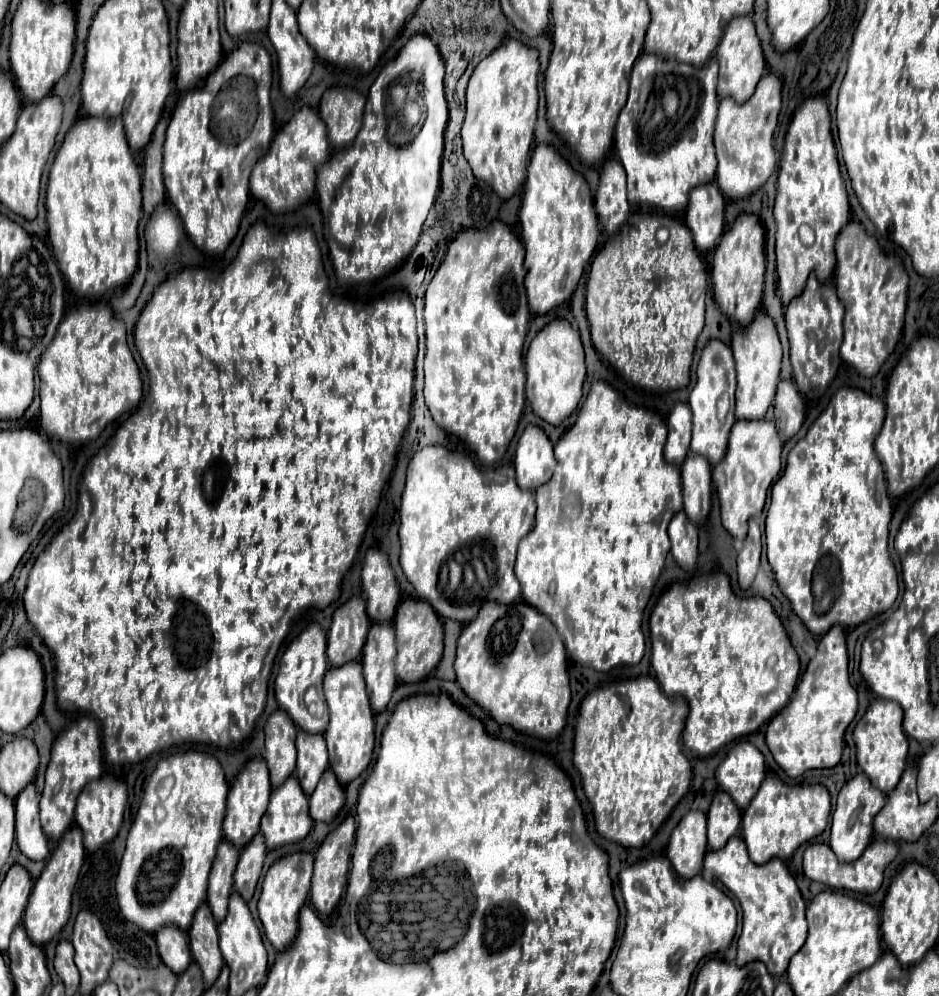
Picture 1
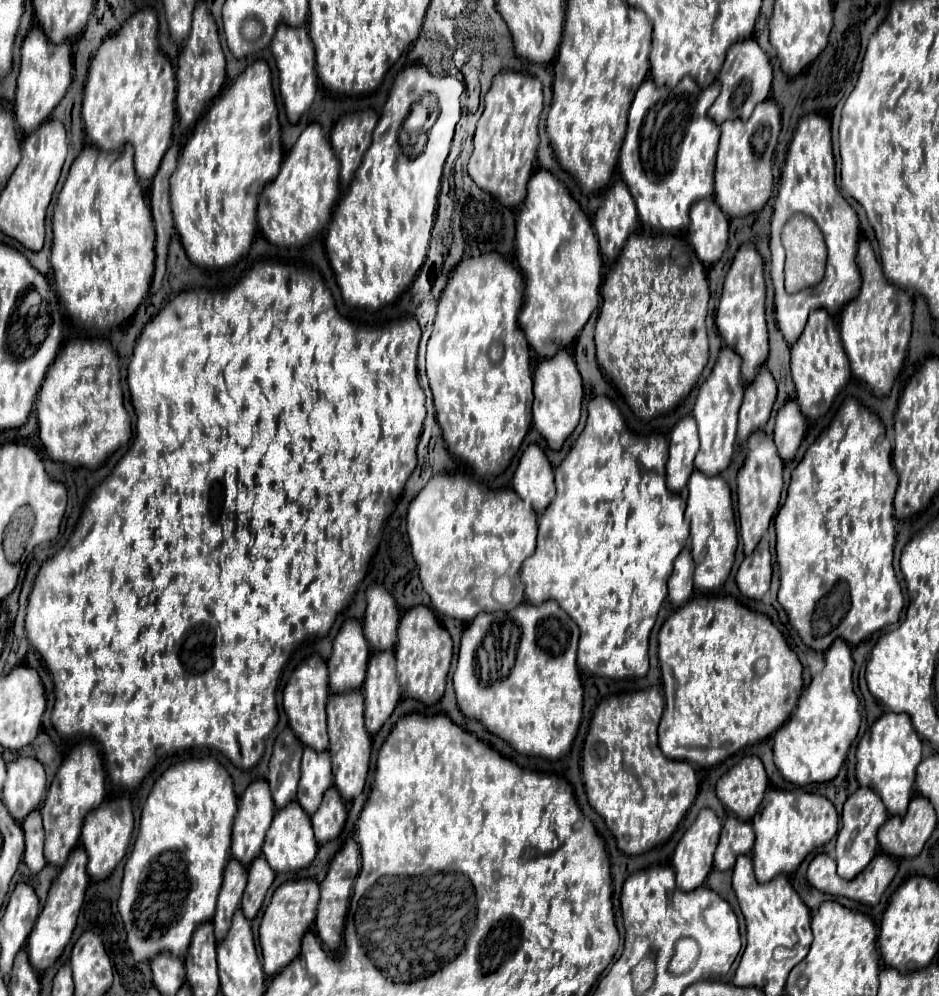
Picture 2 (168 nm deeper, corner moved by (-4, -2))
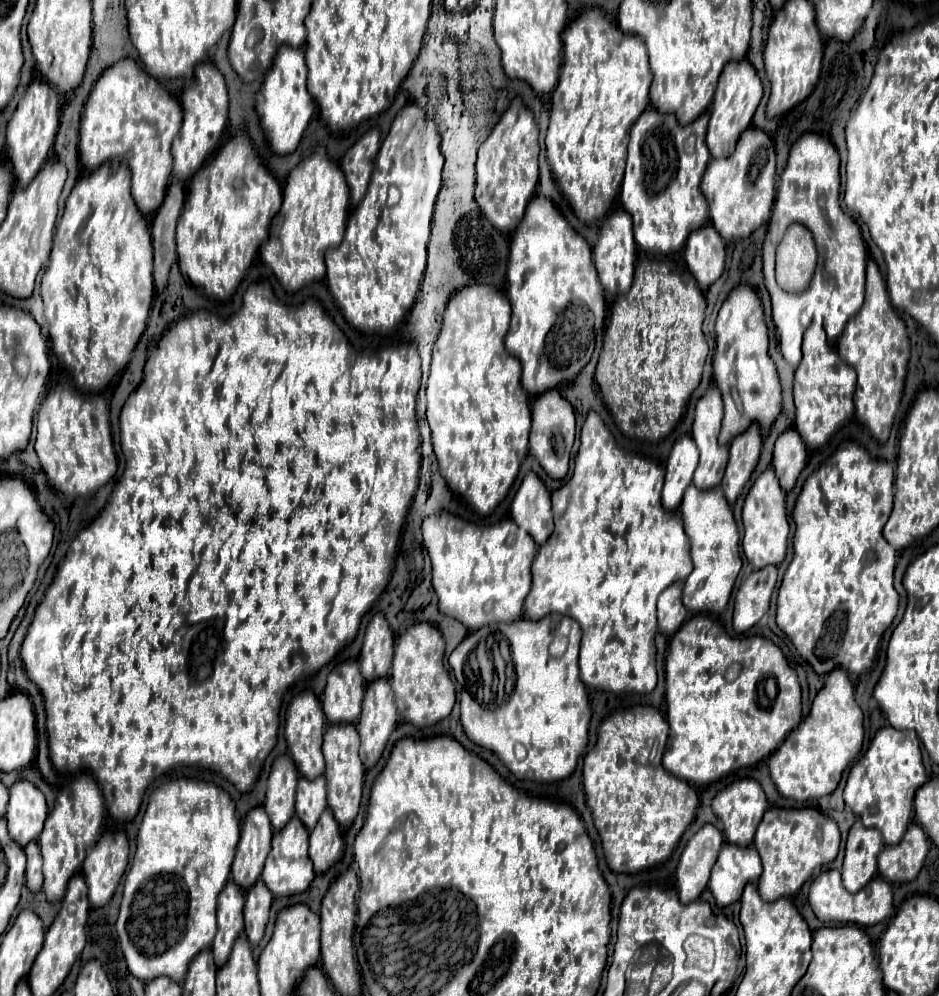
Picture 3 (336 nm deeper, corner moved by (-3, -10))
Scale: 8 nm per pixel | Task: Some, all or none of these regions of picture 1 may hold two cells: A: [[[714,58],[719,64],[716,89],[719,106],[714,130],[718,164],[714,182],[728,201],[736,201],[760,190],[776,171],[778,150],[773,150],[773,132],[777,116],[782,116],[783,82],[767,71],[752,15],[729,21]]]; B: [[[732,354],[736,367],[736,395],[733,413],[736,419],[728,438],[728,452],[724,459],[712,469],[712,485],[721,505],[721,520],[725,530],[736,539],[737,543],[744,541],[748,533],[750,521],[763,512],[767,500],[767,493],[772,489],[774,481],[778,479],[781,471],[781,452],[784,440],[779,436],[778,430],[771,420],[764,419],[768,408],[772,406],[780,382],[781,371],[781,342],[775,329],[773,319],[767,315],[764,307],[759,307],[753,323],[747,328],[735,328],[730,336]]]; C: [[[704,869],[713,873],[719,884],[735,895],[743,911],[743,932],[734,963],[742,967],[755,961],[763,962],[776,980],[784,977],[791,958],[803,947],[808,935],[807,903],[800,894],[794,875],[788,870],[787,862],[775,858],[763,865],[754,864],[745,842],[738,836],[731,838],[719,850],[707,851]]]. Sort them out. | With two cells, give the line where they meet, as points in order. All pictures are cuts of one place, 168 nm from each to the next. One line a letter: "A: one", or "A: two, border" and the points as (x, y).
A: two, border (767, 71), (756, 84), (748, 100), (738, 103), (730, 97), (723, 97), (719, 101)
B: two, border (763, 419), (749, 420), (736, 420)
C: one

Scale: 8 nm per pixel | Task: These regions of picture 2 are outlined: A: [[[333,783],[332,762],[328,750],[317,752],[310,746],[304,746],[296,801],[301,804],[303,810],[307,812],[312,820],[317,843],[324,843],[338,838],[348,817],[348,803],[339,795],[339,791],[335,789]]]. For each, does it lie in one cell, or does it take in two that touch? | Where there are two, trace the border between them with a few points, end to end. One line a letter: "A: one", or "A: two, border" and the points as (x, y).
A: two, border (332, 785), (322, 794), (320, 803), (310, 817)

